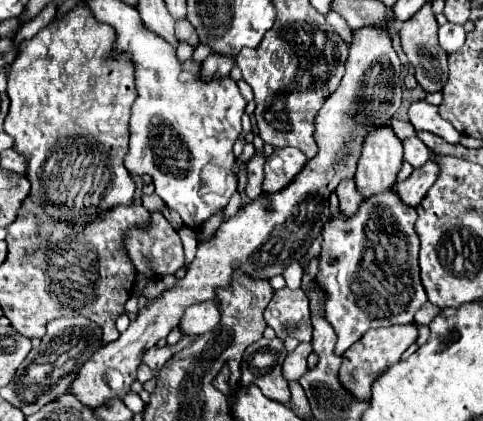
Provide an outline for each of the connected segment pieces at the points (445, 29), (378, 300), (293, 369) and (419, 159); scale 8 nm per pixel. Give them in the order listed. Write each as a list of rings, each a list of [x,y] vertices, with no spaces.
[[[450,22],[444,24],[444,26],[440,26],[438,42],[440,42],[440,46],[442,46],[448,54],[452,54],[452,52],[456,52],[458,48],[462,48],[464,40],[466,40],[466,32],[464,32],[462,26],[450,24]]]
[[[390,188],[390,192],[380,192],[378,196],[370,196],[370,200],[364,200],[358,208],[358,212],[354,216],[342,216],[340,212],[336,216],[332,216],[328,220],[328,224],[324,226],[322,230],[322,252],[320,252],[320,258],[318,258],[318,276],[316,276],[316,284],[314,288],[320,288],[322,294],[324,294],[324,316],[326,320],[332,324],[332,328],[336,330],[338,334],[338,354],[344,354],[354,342],[358,342],[368,330],[372,328],[386,328],[386,326],[394,326],[394,324],[408,324],[414,320],[414,314],[416,310],[428,302],[428,296],[426,296],[426,290],[422,288],[422,280],[420,280],[420,268],[418,268],[418,250],[420,250],[420,240],[418,240],[418,234],[414,230],[414,222],[416,222],[416,210],[402,204],[400,196],[394,192],[394,188]]]
[[[298,344],[298,348],[286,356],[286,360],[282,364],[282,372],[288,382],[300,380],[308,372],[306,358],[310,352],[312,352],[312,344]]]
[[[412,136],[412,138],[404,140],[402,144],[404,144],[404,160],[410,162],[414,168],[422,166],[430,158],[430,150],[426,148],[426,144],[420,138]]]

